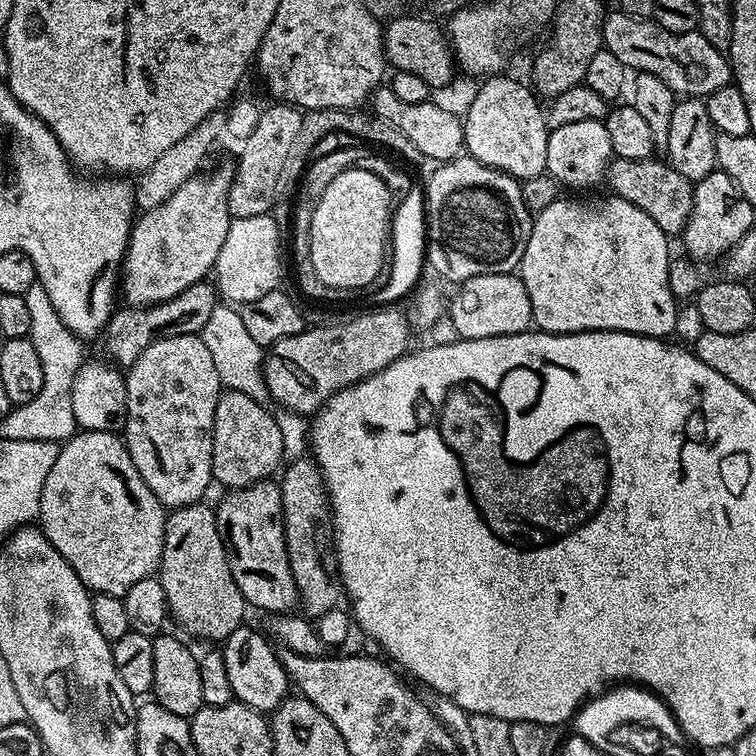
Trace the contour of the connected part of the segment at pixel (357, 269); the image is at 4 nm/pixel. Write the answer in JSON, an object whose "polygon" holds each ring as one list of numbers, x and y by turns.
{"polygon":[[352,167,338,173,326,186,310,223,310,261,322,283,339,290,364,288,375,282,376,275,386,268,393,209,392,192,370,170]]}

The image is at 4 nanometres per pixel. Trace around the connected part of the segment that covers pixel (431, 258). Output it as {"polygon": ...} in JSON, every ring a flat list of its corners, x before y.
{"polygon":[[467,154,437,163,433,168,436,169,426,185,427,267,432,267,442,279,455,282,478,278,482,274,515,273,526,250,534,219,522,202,521,181]]}

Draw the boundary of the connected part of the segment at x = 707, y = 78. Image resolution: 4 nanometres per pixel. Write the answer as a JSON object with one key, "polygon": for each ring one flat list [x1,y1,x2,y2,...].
{"polygon":[[612,10,604,18,603,47,614,54,625,69,662,78,680,98,707,98,714,90,722,90,734,80,729,57,721,49,710,46,699,30,674,34,658,26,653,19,635,20,633,16]]}

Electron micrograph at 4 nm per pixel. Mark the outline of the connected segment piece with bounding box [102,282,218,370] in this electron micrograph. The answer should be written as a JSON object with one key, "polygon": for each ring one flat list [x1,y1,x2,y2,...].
{"polygon":[[201,282,182,290,182,294,178,294,173,300,164,300,151,306,123,307,117,307,108,319,102,341,104,340,104,348,108,351,107,359,113,365,127,370,132,367,138,354,142,354,142,350,146,350,146,346,154,340,167,336,203,333,210,314,214,314,218,307,218,293,211,283]]}

